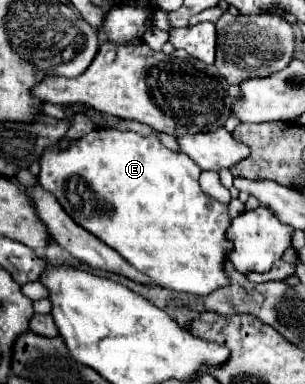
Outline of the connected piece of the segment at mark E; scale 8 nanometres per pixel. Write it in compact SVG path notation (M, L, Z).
M98 127L98 129L90 131L84 137L70 141L68 147L58 149L58 145L52 145L50 149L46 149L46 153L42 153L42 157L40 157L40 175L38 175L38 181L40 181L40 185L46 191L50 191L50 193L56 195L58 203L64 207L64 211L80 227L84 227L92 235L100 237L108 247L112 247L114 251L118 251L132 267L136 267L140 273L146 273L146 277L150 277L156 285L166 287L166 289L174 289L174 291L192 293L192 295L208 295L214 289L218 289L222 285L228 285L228 279L226 279L226 275L222 271L222 263L226 261L226 251L232 247L230 241L224 237L224 233L226 233L226 229L230 225L230 217L228 217L228 211L226 211L224 203L220 203L220 201L208 197L206 193L202 193L202 189L198 185L198 175L200 175L200 169L198 169L198 165L188 155L166 149L152 135L144 137L144 135L138 135L138 133L132 133L132 131L118 131L118 129L102 129L102 127Z

